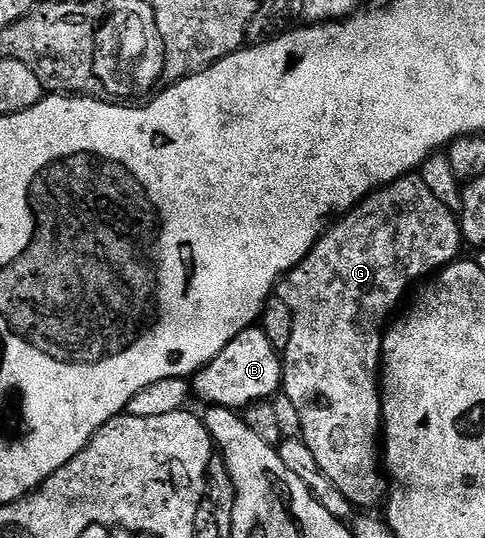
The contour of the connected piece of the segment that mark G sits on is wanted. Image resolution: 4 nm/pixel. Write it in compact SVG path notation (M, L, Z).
M421 176L401 177L395 183L376 189L350 213L338 217L275 290L276 300L287 303L293 316L291 343L283 350L283 392L299 411L300 440L311 447L315 463L319 463L323 475L343 491L350 506L373 505L383 497L379 468L379 438L383 433L379 378L381 343L387 325L384 317L404 299L405 292L413 284L416 286L438 269L458 260L462 256L461 245L458 214L431 195Z

